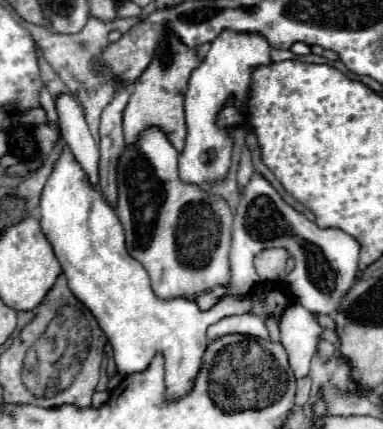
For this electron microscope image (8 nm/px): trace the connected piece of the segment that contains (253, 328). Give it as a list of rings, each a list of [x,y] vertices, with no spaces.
[[[233,315],[233,317],[225,317],[219,323],[213,323],[207,329],[207,339],[213,341],[221,335],[229,335],[229,333],[245,333],[245,335],[253,335],[253,337],[263,337],[267,339],[267,327],[263,323],[263,319],[259,319],[259,315]]]

